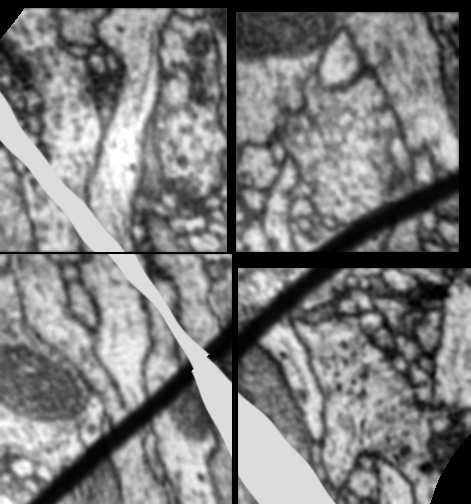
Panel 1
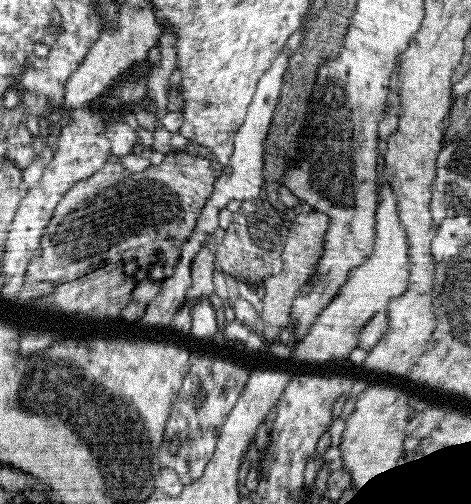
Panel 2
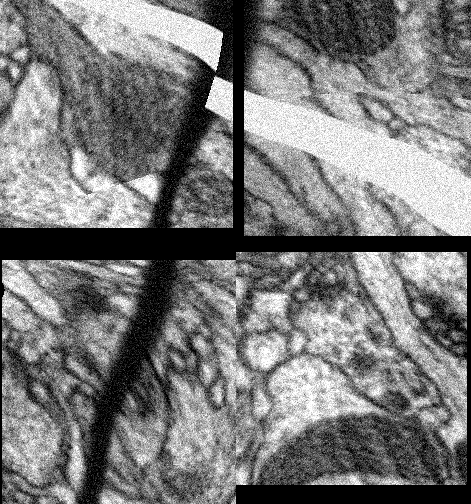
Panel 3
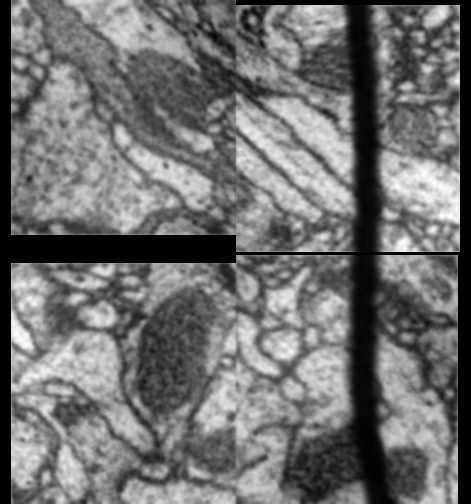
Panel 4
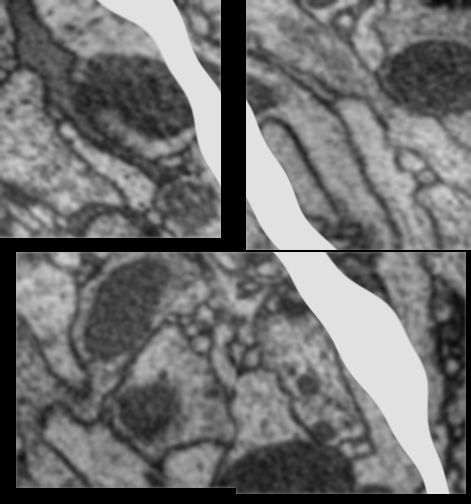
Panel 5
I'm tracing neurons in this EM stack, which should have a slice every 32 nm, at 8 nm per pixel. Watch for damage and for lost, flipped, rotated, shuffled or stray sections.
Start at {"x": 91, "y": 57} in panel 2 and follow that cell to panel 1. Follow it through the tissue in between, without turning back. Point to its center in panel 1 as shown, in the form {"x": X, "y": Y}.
{"x": 456, "y": 353}

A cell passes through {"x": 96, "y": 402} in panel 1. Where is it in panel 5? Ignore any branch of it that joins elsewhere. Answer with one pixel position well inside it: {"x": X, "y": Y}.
{"x": 363, "y": 38}

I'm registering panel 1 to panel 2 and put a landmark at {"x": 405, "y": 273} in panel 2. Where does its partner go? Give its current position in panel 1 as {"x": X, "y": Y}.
{"x": 107, "y": 367}

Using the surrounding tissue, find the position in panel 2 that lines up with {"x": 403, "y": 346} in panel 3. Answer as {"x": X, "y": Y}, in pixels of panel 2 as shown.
{"x": 224, "y": 429}

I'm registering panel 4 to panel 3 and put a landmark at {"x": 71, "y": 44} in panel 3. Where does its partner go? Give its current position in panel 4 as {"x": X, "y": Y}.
{"x": 92, "y": 45}

